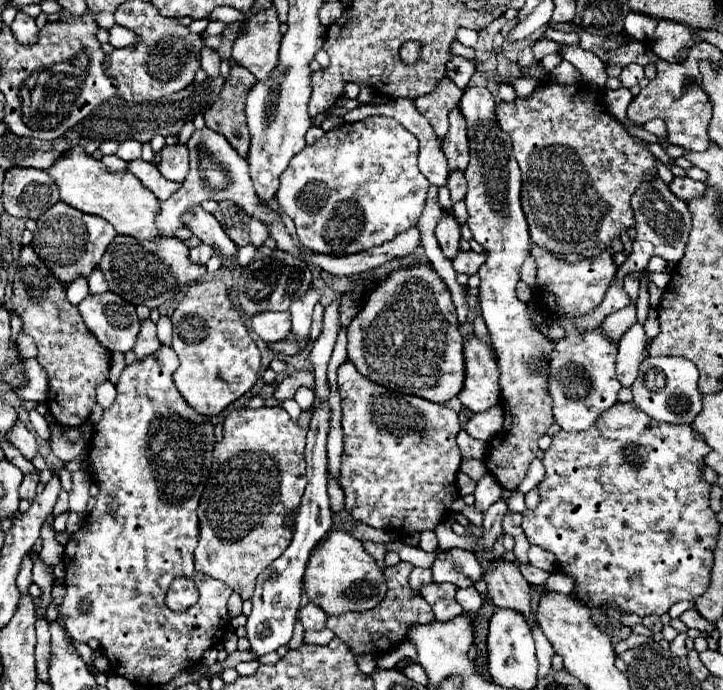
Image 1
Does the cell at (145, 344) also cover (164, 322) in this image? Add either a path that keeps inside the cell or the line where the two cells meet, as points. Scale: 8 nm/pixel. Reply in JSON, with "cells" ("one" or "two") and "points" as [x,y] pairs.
{"cells":"two","points":[[156,323],[157,336],[159,337],[161,344]]}

